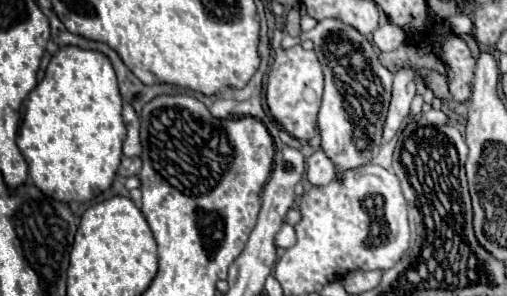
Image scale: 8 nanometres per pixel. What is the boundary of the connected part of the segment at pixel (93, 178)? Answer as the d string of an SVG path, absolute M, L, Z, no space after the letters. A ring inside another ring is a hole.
M62 47L50 61L48 69L46 69L46 77L36 85L36 89L28 95L28 99L24 101L24 121L22 121L22 127L20 127L20 135L16 139L26 163L28 163L28 173L30 173L30 179L32 183L44 193L48 195L50 199L54 201L60 201L60 203L86 203L86 201L92 201L94 197L98 197L102 191L108 191L118 175L118 167L120 167L120 157L123 156L122 144L124 143L124 137L126 137L126 127L122 123L122 97L120 97L120 91L118 91L118 83L116 83L116 75L114 75L114 69L108 61L106 55L98 53L98 51L84 51L84 49L78 49L78 47Z

